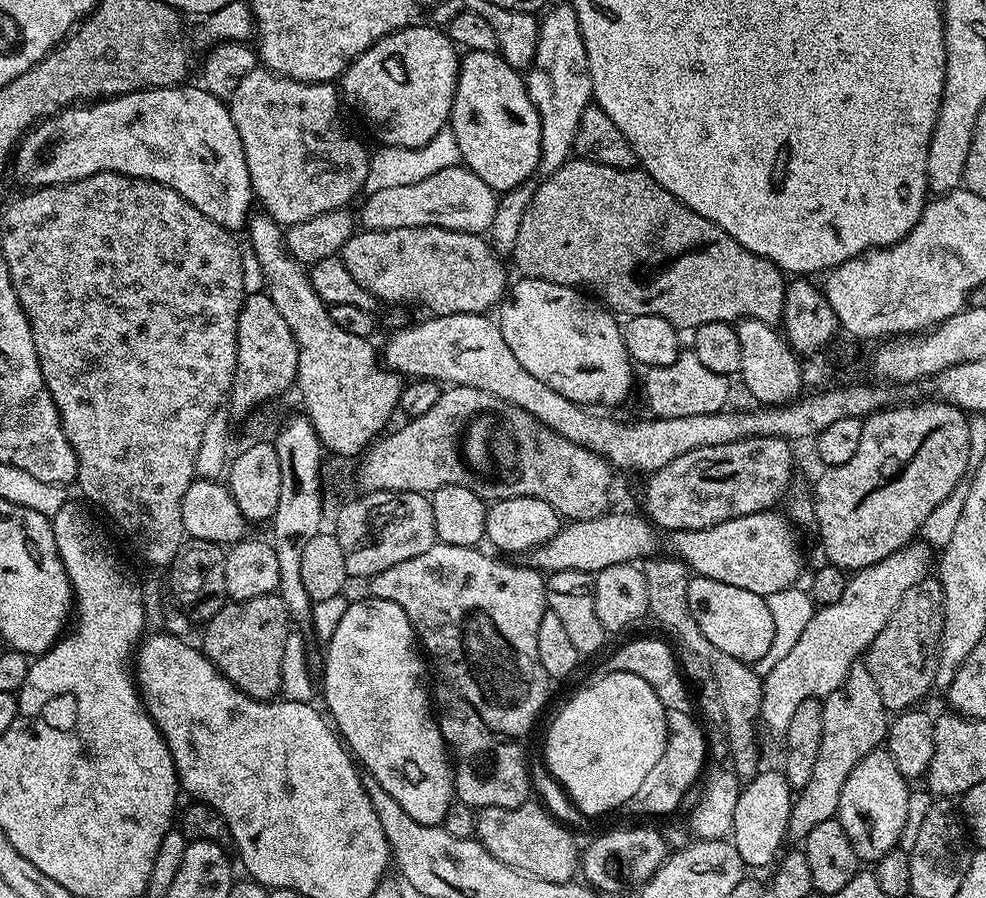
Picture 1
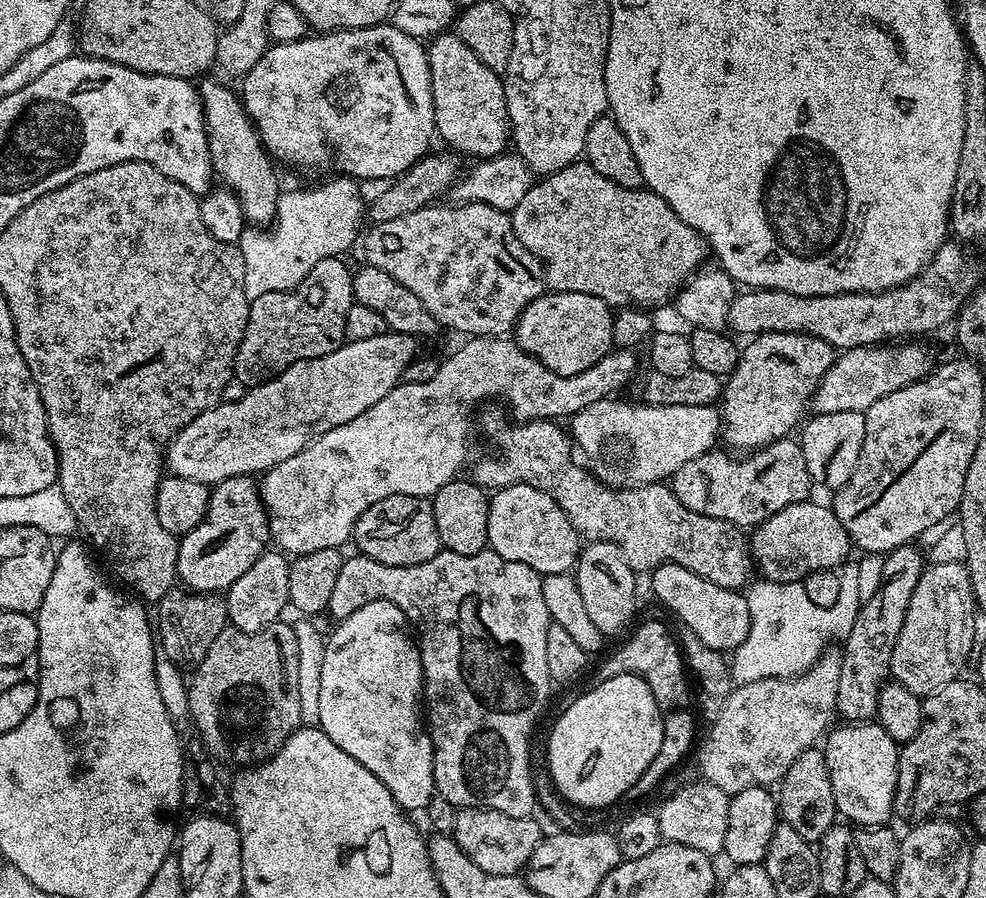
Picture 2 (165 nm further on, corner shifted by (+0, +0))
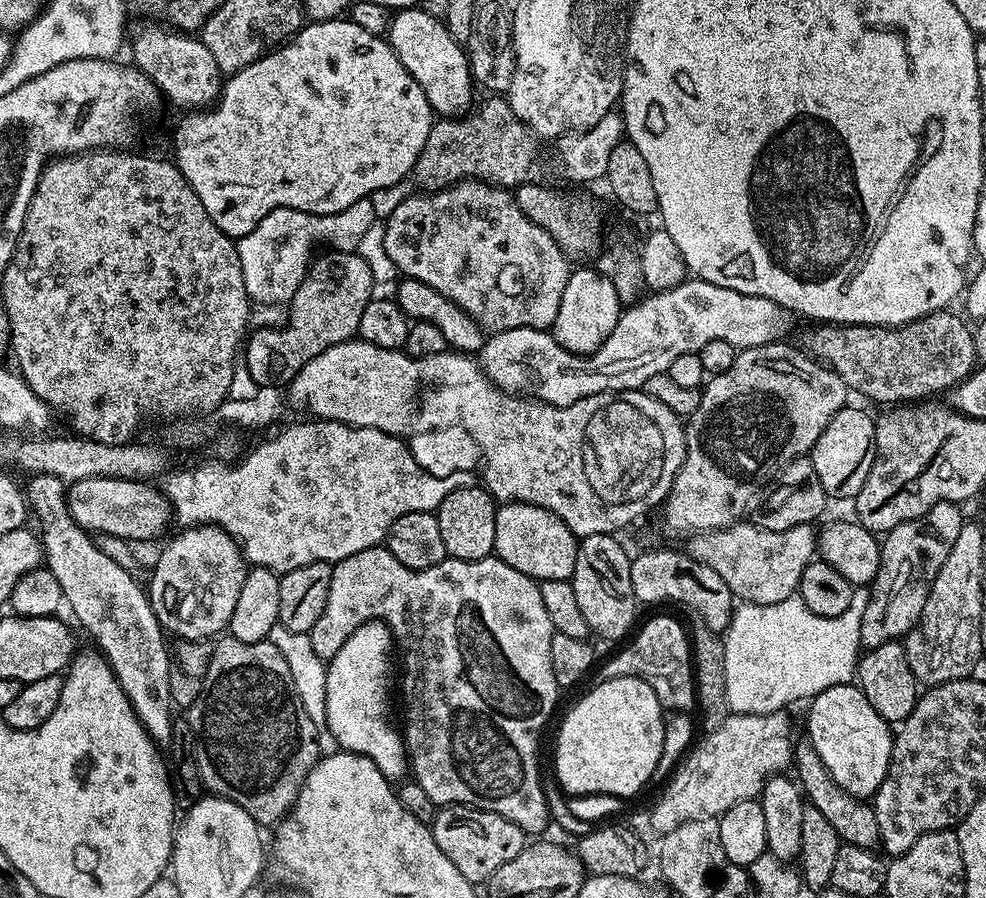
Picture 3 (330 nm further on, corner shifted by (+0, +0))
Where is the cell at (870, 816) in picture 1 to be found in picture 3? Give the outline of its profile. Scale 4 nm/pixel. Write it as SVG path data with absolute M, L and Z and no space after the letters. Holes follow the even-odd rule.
M855 683L840 684L822 690L810 700L807 743L818 750L818 758L830 770L834 782L846 794L861 798L875 797L886 778L892 757L893 729L870 706L866 694Z

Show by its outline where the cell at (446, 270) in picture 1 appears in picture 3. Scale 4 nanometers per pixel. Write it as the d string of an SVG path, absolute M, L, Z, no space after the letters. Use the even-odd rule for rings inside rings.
M459 180L441 192L419 195L406 197L384 224L386 254L390 254L397 273L446 294L450 302L462 306L474 322L482 325L485 333L515 328L551 329L554 318L558 318L558 306L562 306L570 260L555 238L519 208L515 195L485 180Z

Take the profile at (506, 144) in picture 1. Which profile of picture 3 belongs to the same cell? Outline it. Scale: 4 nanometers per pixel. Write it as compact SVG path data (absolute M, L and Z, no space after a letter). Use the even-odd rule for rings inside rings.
M423 7L401 8L395 13L392 25L386 31L386 39L394 54L406 66L406 70L422 86L426 102L440 118L459 118L473 107L474 81L468 65L465 47L450 34L443 20L426 14ZM472 104L472 105L471 105Z

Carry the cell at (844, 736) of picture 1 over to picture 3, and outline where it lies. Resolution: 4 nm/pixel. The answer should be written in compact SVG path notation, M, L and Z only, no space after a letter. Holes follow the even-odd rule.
M950 502L930 506L926 514L894 526L883 537L878 574L872 579L869 601L861 622L860 642L865 649L900 640L918 622L930 586L934 578L938 578L938 570L942 570L942 562L946 562L950 546L954 538L958 538L958 530L966 523L965 517L960 517L960 510L960 504Z

